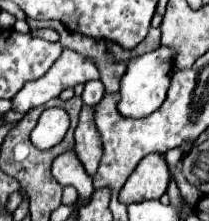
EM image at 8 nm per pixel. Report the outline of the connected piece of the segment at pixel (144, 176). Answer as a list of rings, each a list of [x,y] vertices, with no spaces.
[[[151,153],[139,161],[121,189],[119,199],[129,205],[147,199],[159,199],[171,181],[171,171],[161,153]]]

